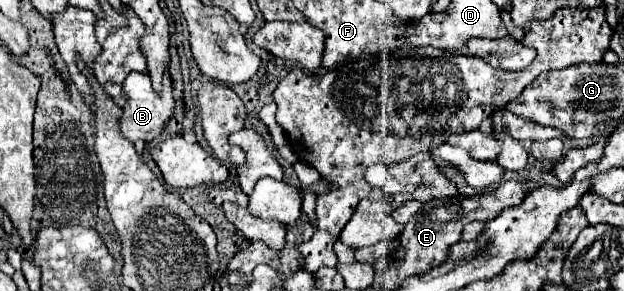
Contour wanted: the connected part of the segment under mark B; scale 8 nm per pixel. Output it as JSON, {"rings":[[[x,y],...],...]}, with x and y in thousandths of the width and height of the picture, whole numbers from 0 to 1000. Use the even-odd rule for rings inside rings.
{"rings":[[[212,244],[199,292],[196,313],[202,326],[202,347],[196,361],[196,402],[192,402],[192,450],[205,485],[244,485],[256,464],[256,443],[263,436],[263,423],[272,409],[276,375],[279,375],[279,340],[276,340],[276,285],[272,285],[272,258],[266,251],[260,271],[260,313],[247,313],[244,278],[237,265],[237,251],[218,251]]]}

